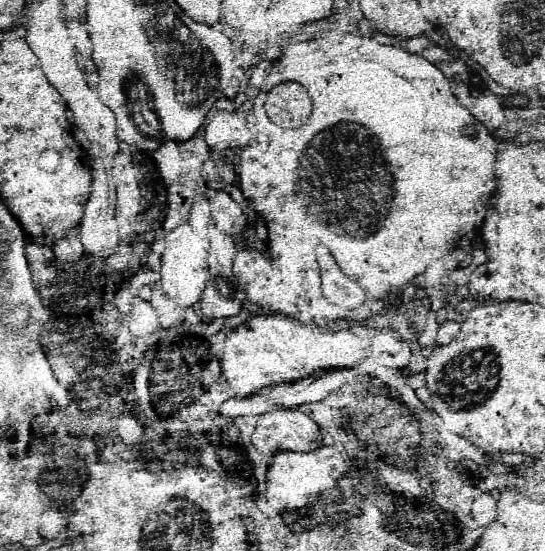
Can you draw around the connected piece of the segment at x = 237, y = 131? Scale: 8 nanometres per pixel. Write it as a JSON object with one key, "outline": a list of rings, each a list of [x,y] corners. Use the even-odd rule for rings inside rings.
{"outline":[[[215,111],[209,117],[209,123],[205,125],[203,137],[211,149],[245,147],[249,141],[253,141],[245,125],[245,117],[241,113],[229,111]]]}

